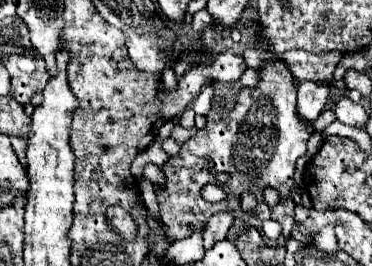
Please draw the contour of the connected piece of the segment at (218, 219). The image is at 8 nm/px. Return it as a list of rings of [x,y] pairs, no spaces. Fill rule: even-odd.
[[[224,210],[224,212],[214,214],[214,216],[206,222],[206,230],[204,230],[204,248],[208,250],[210,246],[214,246],[214,242],[224,240],[226,234],[228,234],[228,228],[232,226],[232,222],[234,222],[234,216],[232,216],[230,210]]]

